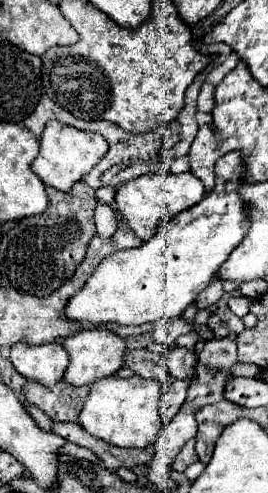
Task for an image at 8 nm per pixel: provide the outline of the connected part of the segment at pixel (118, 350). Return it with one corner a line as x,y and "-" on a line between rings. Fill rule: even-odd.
82,329
80,333
76,333
64,341
64,349
68,351
68,357
70,357
70,363
64,371
64,381
70,385
92,385
96,379
114,375
124,365
122,357
124,357
126,345
124,345
124,339
114,335
112,331

